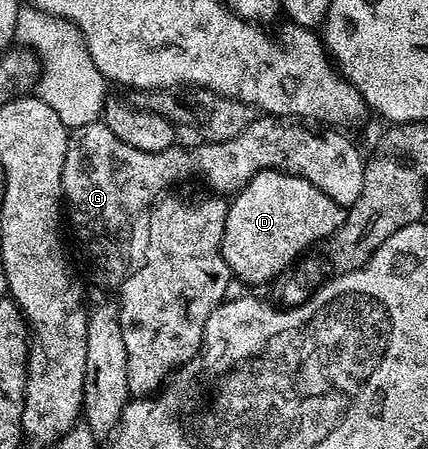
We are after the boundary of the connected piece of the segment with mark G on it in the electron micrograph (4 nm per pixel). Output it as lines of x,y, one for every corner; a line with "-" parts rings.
260,116
241,134
228,140
201,141
200,146
188,151
180,144
173,144
162,152
142,152
130,148
130,144
122,144
102,120
73,129
66,148
66,164
62,164
62,198
89,276
100,286
119,287
130,270
124,259
128,221
135,214
143,215
187,174
200,174
201,180
212,189
209,191
232,196
258,172
277,170
304,178
314,188
326,192
334,204
352,206
362,196
366,158
344,134
347,133
336,128
313,128
296,120

